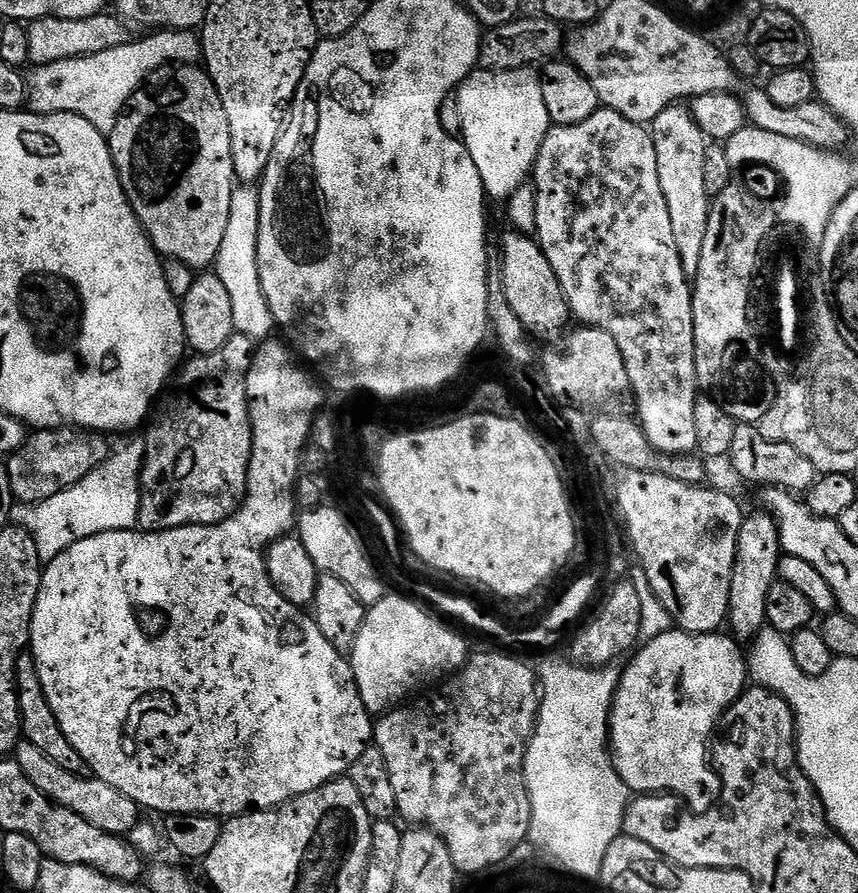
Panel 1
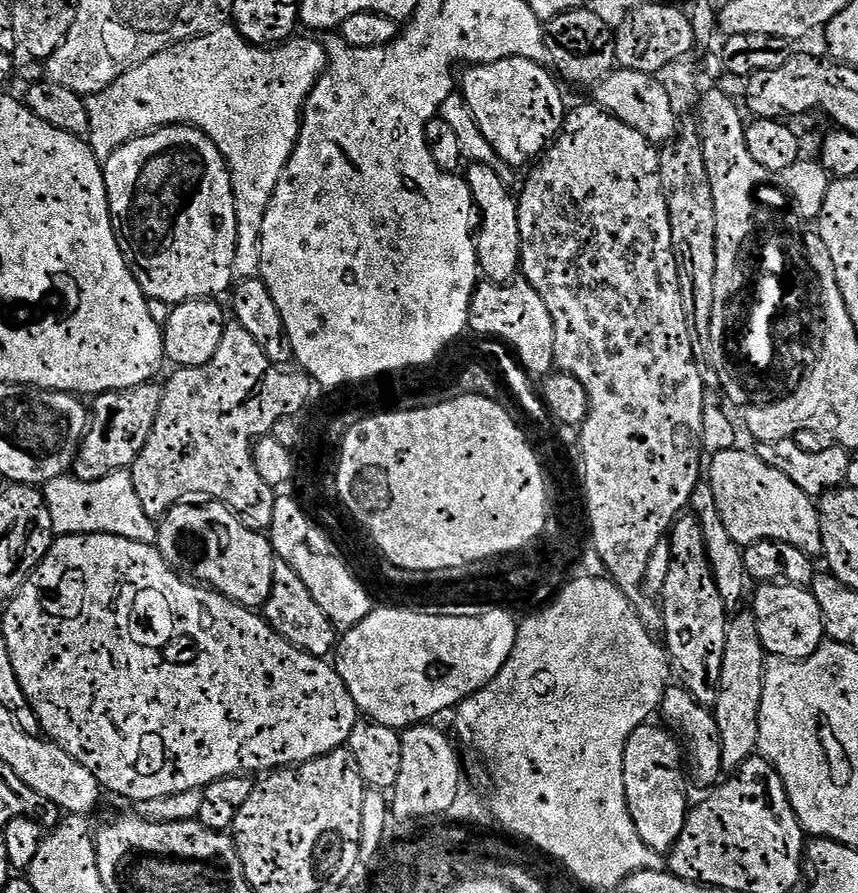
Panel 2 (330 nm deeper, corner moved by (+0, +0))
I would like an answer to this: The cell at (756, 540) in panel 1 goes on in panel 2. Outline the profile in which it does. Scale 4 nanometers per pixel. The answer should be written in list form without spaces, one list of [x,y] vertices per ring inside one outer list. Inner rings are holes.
[[[751,611],[740,612],[731,617],[726,646],[722,658],[720,691],[716,694],[714,715],[720,728],[720,745],[724,768],[735,770],[757,751],[760,742],[760,707],[764,685],[766,653],[760,641],[755,615]]]

